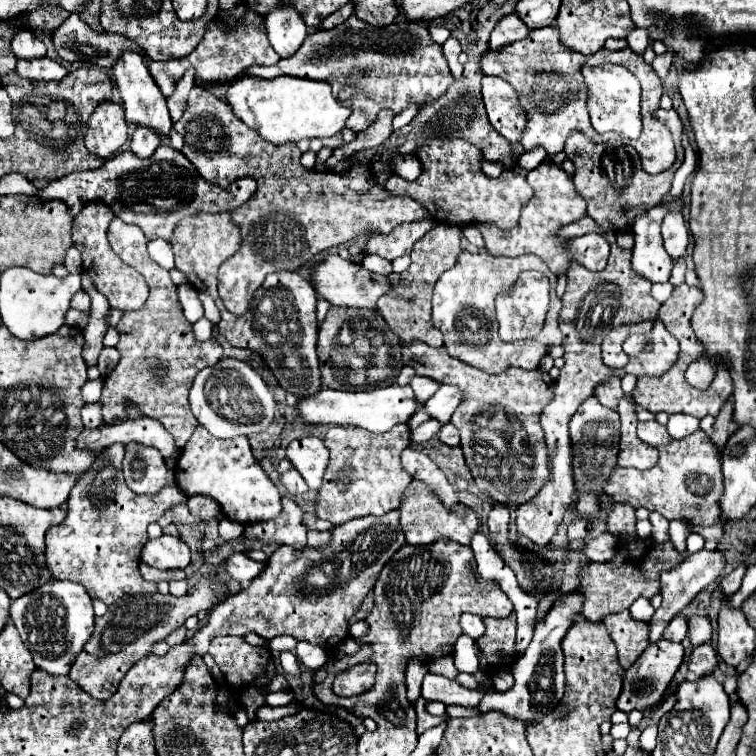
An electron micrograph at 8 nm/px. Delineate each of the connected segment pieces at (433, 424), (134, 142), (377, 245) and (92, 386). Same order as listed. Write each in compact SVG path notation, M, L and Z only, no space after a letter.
M427 419L427 421L421 423L417 429L411 431L411 439L413 439L413 443L429 441L439 429L441 429L441 423L437 423L437 419Z
M137 127L131 139L131 151L139 157L149 157L161 143L163 143L163 137L157 131L149 127Z
M431 219L423 221L413 221L413 223L403 223L391 231L391 235L373 235L367 239L365 251L381 255L389 261L401 255L409 255L413 249L413 243L421 239L429 229L433 227Z
M103 377L99 379L89 379L85 385L83 385L83 399L85 403L93 403L93 401L99 401L101 397L101 391L103 391Z

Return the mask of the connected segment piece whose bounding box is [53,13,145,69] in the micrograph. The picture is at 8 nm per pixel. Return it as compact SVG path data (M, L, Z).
M71 13L65 19L65 23L61 27L57 27L57 31L53 33L53 43L55 43L55 49L57 49L61 59L65 59L65 61L83 61L83 63L89 63L89 65L95 65L95 67L101 67L101 69L111 69L119 61L119 57L127 51L145 55L141 51L141 47L137 47L137 43L133 43L131 39L125 39L123 35L93 31L87 23L83 23L79 19L77 13Z

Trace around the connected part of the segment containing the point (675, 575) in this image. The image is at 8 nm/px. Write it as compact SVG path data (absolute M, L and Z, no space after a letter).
M701 549L699 553L693 553L693 555L687 555L677 567L673 567L671 571L663 571L661 573L661 595L663 595L663 603L661 607L655 611L655 615L651 617L649 621L649 639L651 641L657 641L661 635L663 635L663 629L667 627L667 623L685 607L689 605L695 595L703 589L707 589L711 583L717 581L717 577L721 575L725 567L725 555L719 551L719 549Z

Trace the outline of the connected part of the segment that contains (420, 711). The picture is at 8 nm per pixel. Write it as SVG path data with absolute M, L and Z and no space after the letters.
M419 697L419 699L417 699L417 703L415 703L415 711L417 713L416 731L418 736L420 736L425 730L438 725L443 721L443 719L447 718L447 715L433 716L427 713L427 711L423 709L423 707L425 707L425 703L427 703L427 701L425 701L423 697Z

